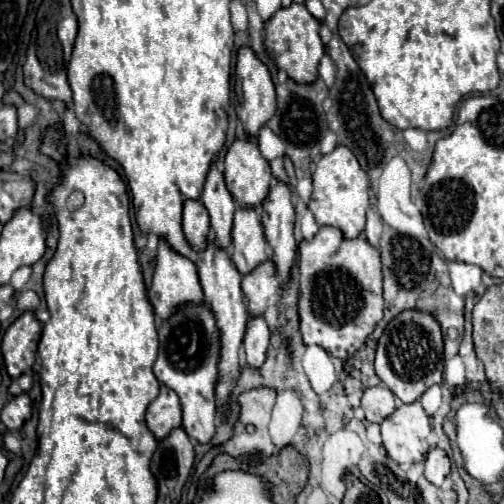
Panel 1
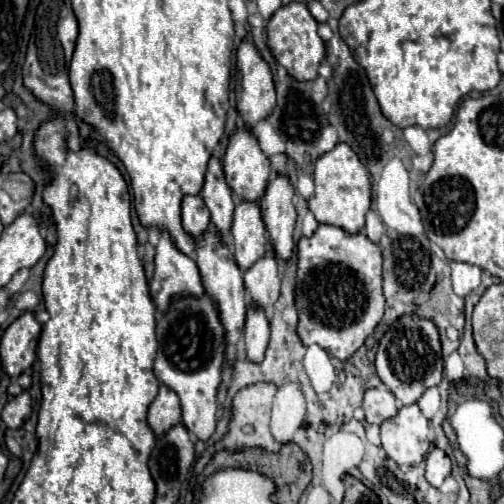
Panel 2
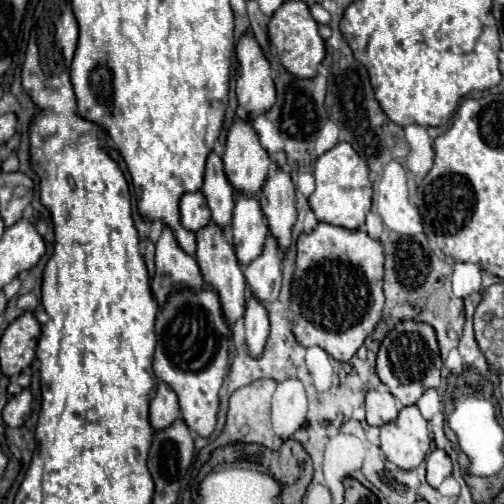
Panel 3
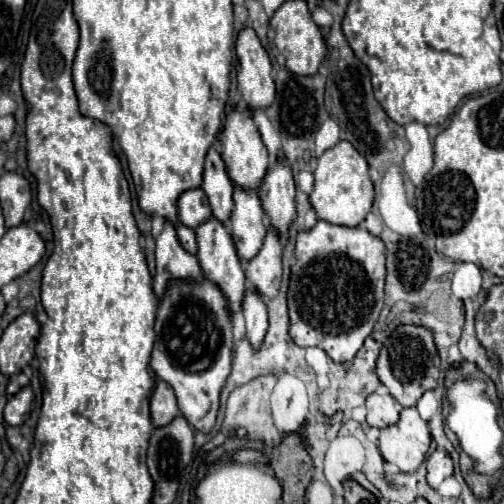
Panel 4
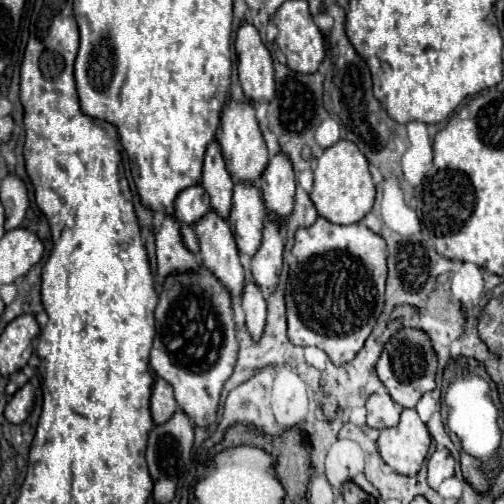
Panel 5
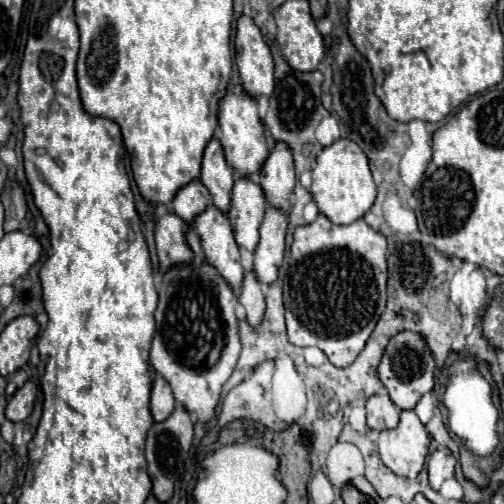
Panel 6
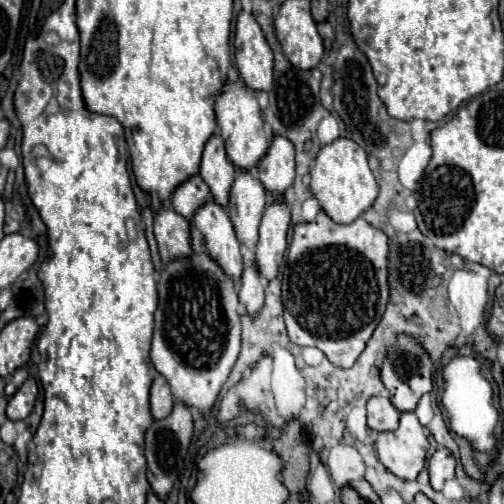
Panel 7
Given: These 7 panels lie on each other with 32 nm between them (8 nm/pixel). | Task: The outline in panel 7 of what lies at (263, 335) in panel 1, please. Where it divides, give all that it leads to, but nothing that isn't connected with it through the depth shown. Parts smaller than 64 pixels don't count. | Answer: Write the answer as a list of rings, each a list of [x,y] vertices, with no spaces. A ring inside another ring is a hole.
[[[250,266],[244,270],[240,286],[238,286],[238,298],[246,306],[248,316],[252,316],[252,318],[256,318],[264,306],[264,286],[266,286],[266,282],[260,280],[256,266]]]

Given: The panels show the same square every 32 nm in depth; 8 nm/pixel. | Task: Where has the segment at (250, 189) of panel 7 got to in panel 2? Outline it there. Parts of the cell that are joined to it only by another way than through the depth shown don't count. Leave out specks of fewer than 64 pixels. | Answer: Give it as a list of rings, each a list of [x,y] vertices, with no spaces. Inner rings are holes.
[[[240,202],[234,210],[232,222],[232,254],[240,270],[248,270],[266,254],[268,236],[264,236],[264,222],[260,220],[258,204]]]

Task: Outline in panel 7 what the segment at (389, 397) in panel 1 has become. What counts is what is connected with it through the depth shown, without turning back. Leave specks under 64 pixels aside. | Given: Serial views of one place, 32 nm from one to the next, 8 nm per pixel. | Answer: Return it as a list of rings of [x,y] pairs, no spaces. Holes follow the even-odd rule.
[[[372,396],[368,400],[368,426],[376,432],[386,432],[386,430],[396,430],[398,428],[398,418],[400,410],[384,396]]]

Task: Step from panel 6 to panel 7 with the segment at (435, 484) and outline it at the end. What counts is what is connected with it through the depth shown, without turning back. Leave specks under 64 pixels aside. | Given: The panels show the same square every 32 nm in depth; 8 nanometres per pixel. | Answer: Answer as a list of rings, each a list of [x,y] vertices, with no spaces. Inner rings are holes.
[[[440,446],[432,458],[428,460],[428,470],[430,470],[430,486],[434,490],[442,490],[444,482],[454,478],[454,468],[456,468],[456,460],[450,454],[448,448]]]

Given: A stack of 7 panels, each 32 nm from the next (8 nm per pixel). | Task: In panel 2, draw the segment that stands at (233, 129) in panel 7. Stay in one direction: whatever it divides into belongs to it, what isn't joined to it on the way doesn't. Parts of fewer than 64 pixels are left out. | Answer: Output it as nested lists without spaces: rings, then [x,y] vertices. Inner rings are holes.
[[[240,128],[230,136],[224,156],[224,176],[238,200],[258,202],[264,196],[270,182],[270,160],[248,128]]]

